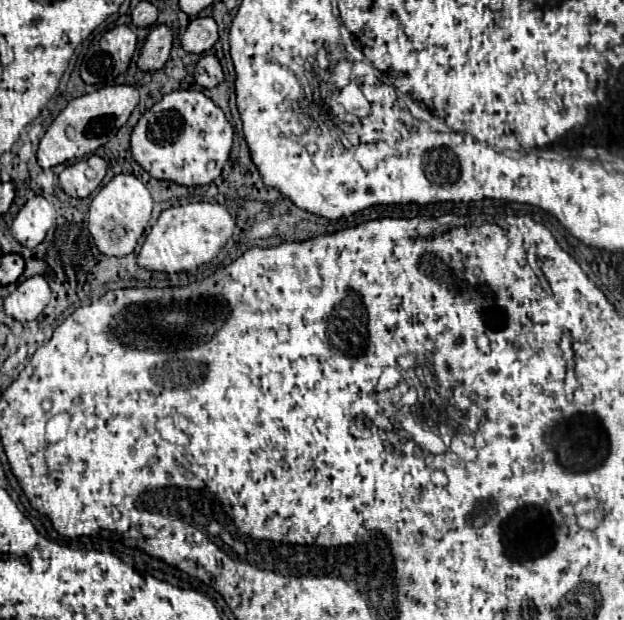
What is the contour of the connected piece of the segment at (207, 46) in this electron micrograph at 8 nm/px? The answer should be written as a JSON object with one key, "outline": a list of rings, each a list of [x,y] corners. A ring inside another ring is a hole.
{"outline":[[[196,17],[190,21],[186,33],[182,35],[182,47],[188,53],[202,55],[212,49],[218,41],[218,27],[212,17]]]}

